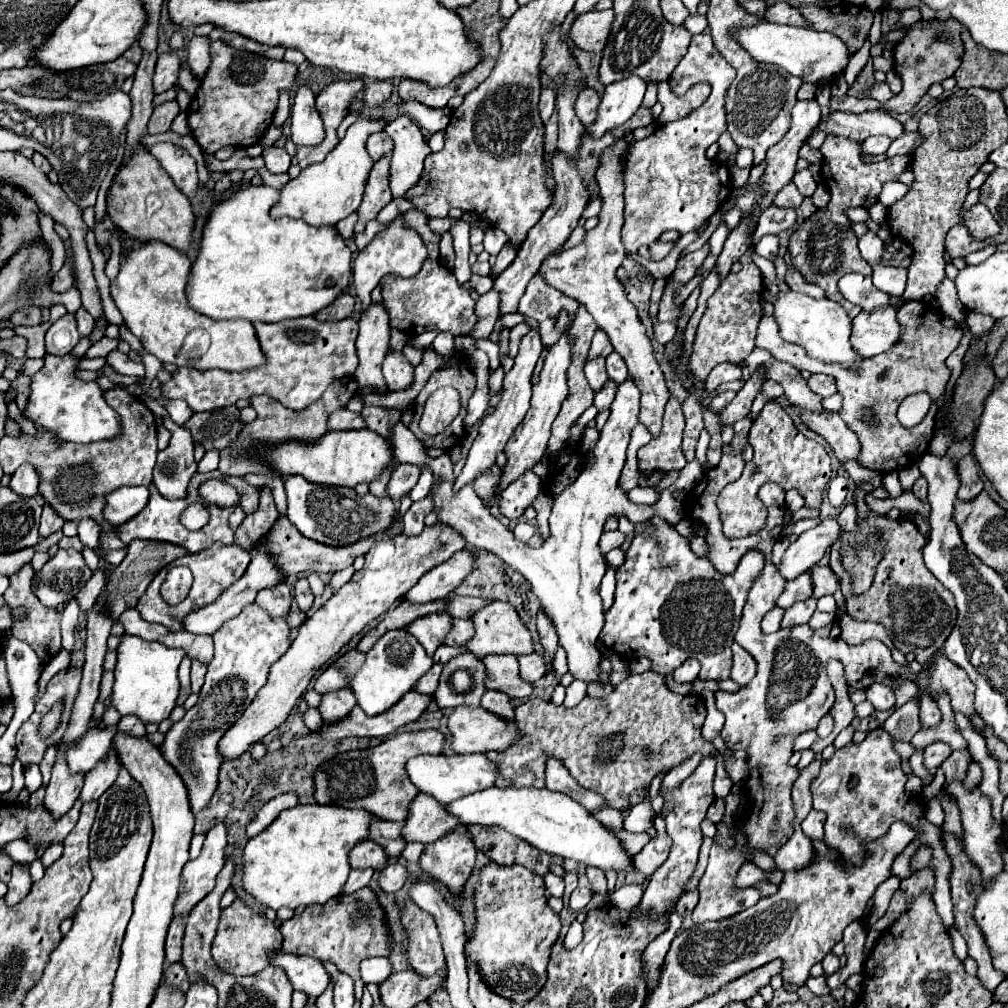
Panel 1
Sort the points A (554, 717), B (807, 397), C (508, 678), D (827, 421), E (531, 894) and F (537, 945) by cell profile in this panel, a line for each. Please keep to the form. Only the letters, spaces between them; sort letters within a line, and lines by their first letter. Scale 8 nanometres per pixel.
A
B
C
D
E F

